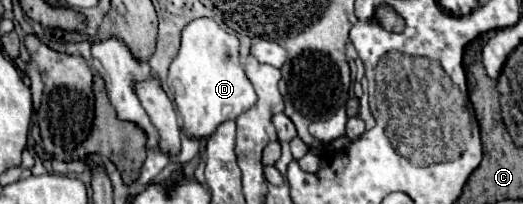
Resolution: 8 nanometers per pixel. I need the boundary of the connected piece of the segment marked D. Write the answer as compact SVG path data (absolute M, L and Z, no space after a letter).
M199 17L183 27L181 49L173 59L167 85L175 97L177 111L183 119L183 131L189 137L209 137L215 127L227 119L237 119L255 101L257 93L239 63L239 39L223 31L213 19Z

